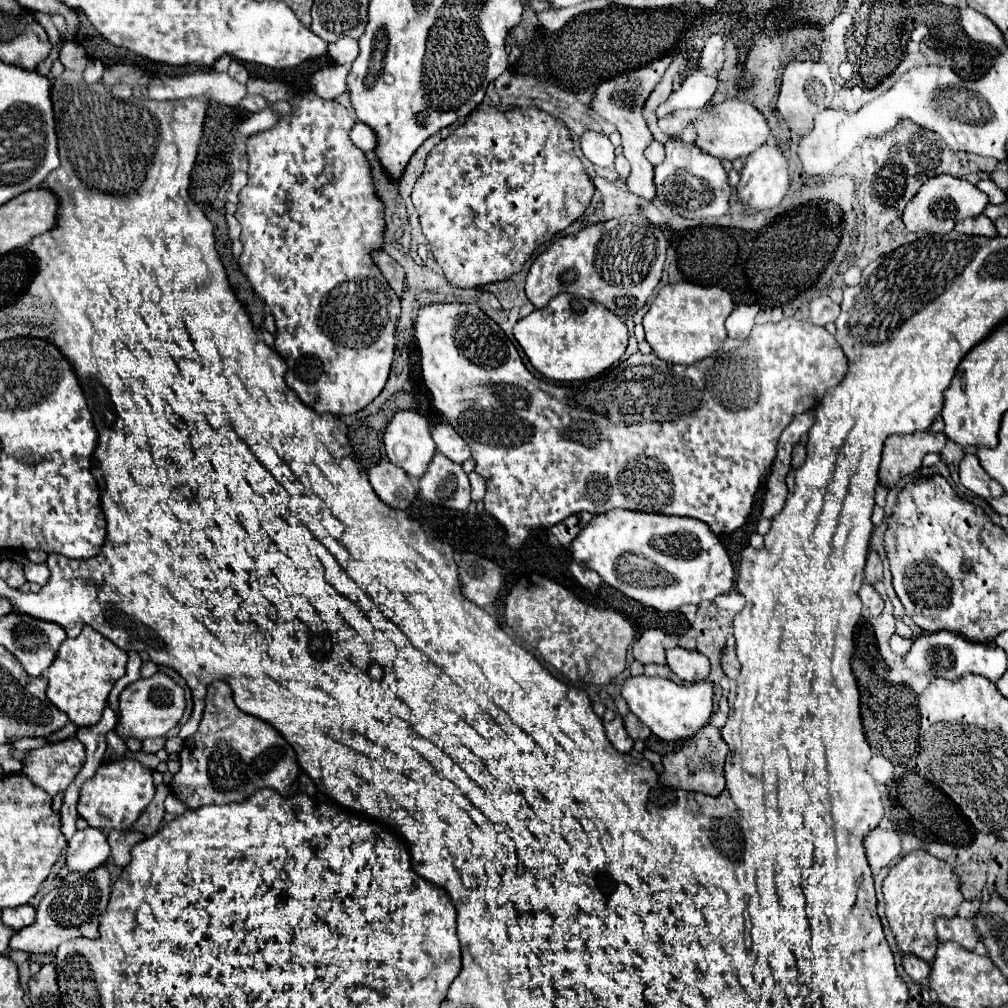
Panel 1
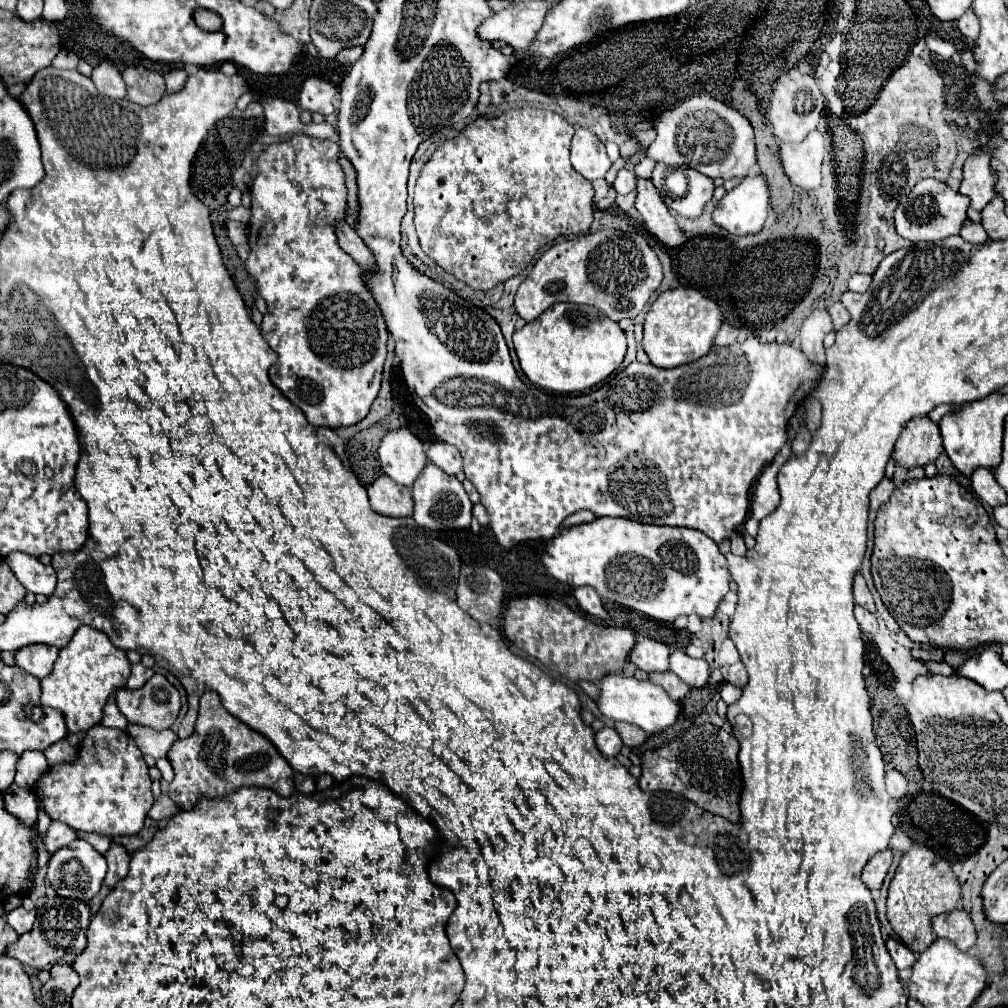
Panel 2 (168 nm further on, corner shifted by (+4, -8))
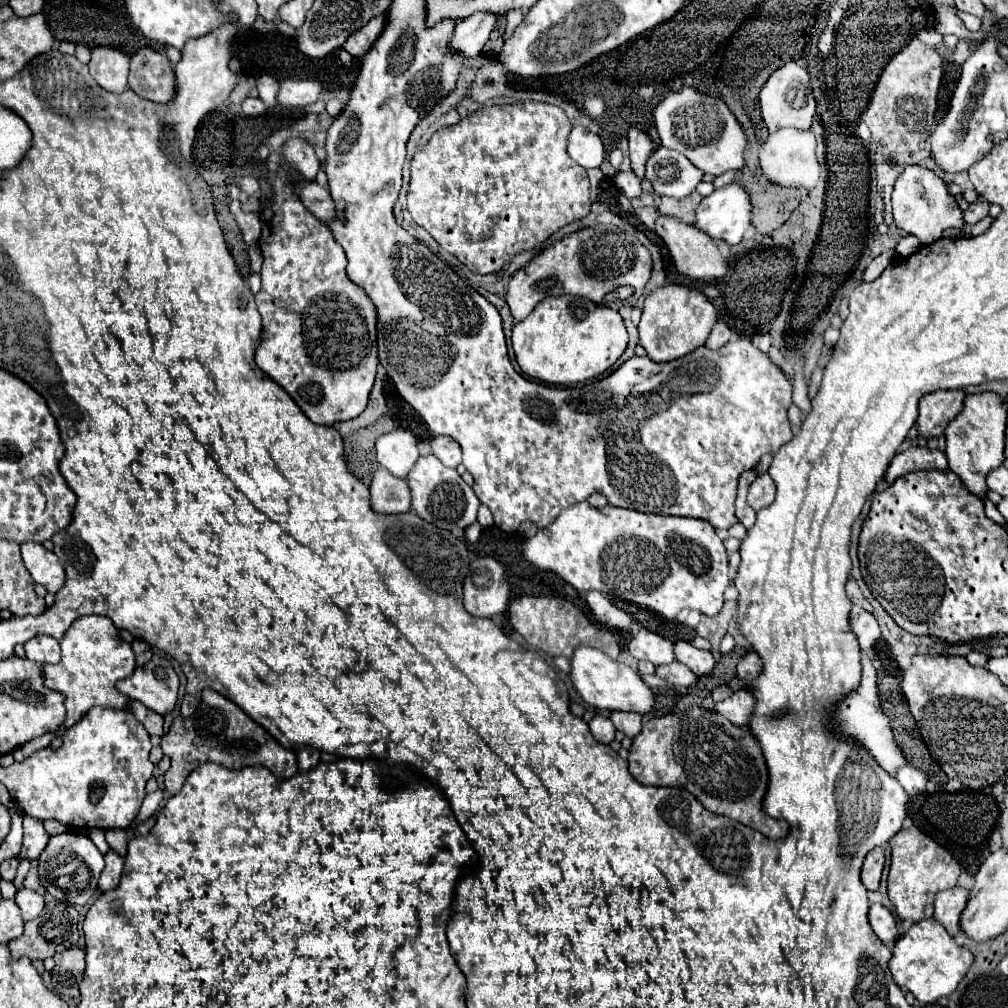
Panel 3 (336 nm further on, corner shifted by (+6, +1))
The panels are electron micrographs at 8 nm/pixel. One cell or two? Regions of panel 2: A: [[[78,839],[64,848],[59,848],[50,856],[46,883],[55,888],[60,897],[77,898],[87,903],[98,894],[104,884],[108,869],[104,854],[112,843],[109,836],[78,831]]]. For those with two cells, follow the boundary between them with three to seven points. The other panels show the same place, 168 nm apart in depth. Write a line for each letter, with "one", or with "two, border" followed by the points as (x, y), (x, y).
A: two, border (78, 839), (88, 841), (103, 855)

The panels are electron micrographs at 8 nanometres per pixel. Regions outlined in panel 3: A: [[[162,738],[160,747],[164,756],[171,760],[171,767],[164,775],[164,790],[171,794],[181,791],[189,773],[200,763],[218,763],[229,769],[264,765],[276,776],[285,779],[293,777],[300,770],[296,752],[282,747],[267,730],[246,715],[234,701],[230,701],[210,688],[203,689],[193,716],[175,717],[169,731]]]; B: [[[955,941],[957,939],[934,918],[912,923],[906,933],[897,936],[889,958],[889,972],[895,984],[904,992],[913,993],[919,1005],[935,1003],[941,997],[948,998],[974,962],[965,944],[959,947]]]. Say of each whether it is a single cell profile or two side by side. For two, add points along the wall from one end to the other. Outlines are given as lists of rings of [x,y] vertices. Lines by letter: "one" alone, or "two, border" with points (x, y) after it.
A: one
B: one

